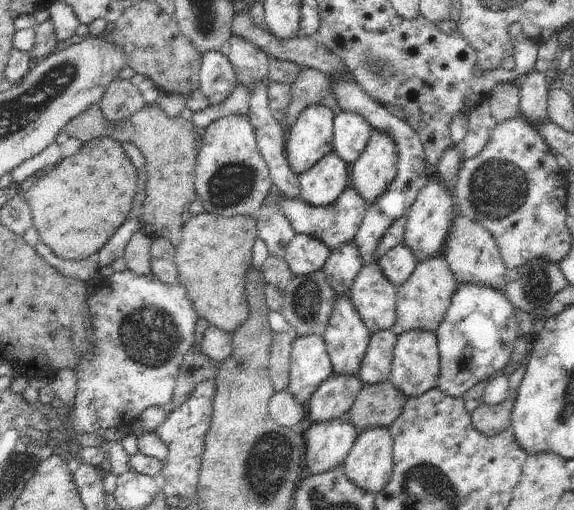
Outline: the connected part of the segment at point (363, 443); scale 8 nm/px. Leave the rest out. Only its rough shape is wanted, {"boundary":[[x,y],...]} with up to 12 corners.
{"boundary":[[390,431],[358,435],[341,470],[377,493],[391,479]]}

